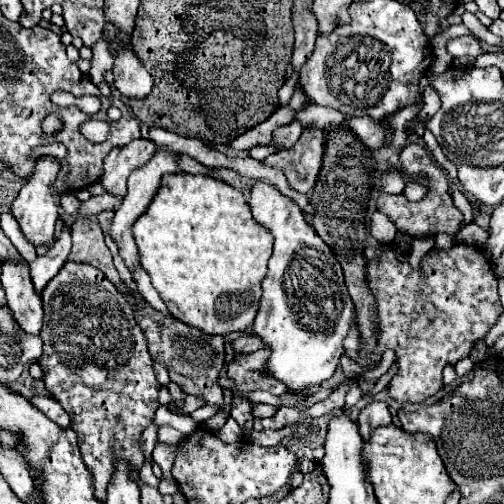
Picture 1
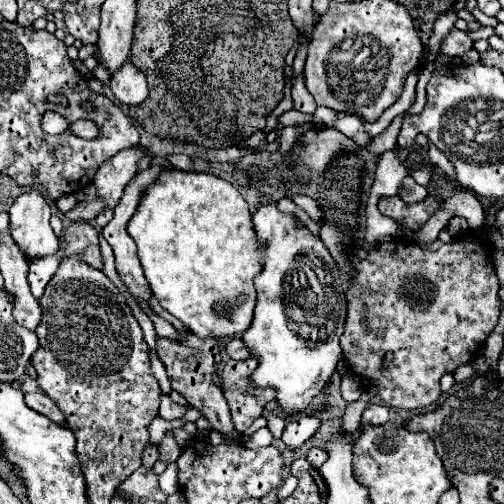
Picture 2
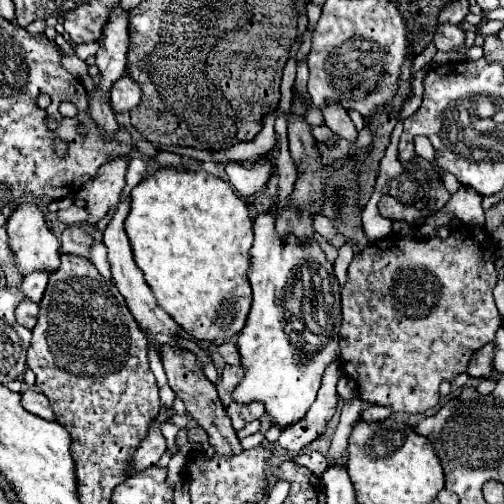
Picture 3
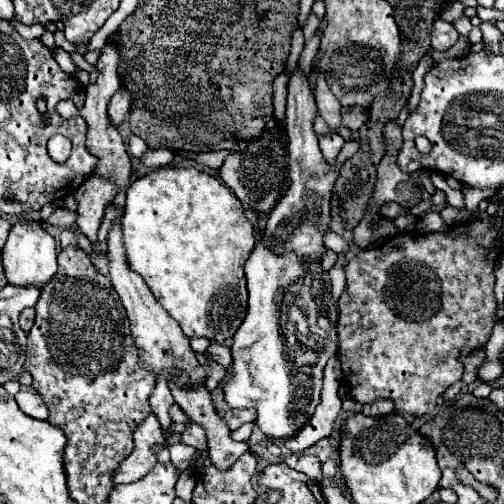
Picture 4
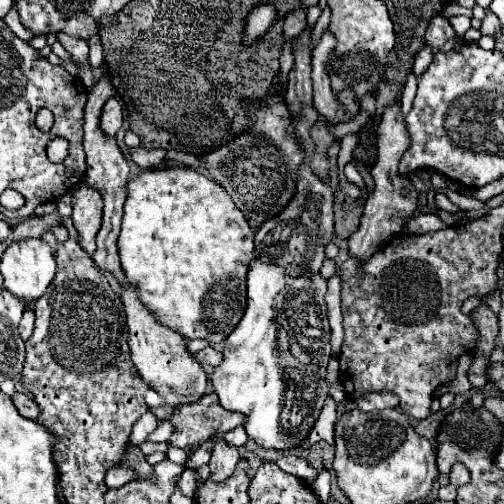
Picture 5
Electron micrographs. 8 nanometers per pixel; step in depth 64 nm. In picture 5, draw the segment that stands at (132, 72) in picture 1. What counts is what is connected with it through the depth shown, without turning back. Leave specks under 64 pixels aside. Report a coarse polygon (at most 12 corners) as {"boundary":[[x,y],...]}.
{"boundary":[[110,98],[100,114],[100,130],[114,138],[122,128],[122,104]]}

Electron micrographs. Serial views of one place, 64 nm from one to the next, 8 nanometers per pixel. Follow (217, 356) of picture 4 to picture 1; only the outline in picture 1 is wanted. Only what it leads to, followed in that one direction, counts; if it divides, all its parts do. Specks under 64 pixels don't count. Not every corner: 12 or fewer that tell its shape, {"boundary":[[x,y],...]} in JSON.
{"boundary":[[242,334],[232,342],[236,354],[264,348],[256,336]]}

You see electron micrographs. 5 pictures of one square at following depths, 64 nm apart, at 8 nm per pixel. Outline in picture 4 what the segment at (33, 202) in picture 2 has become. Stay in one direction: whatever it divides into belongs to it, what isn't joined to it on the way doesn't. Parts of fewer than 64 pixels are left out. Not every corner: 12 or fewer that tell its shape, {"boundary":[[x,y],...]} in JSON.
{"boundary":[[34,220],[12,226],[2,248],[8,284],[44,288],[56,242]]}

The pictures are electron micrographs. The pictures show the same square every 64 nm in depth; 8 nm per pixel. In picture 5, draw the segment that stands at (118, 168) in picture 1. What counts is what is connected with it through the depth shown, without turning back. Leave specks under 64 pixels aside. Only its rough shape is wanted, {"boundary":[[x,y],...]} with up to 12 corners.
{"boundary":[[86,184],[72,194],[80,246],[96,252],[102,200]]}

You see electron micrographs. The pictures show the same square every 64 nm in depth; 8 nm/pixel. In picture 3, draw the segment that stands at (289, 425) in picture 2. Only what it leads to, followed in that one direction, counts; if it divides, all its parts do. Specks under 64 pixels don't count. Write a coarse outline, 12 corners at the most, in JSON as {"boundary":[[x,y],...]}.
{"boundary":[[340,362],[322,376],[306,420],[284,428],[280,446],[300,452],[322,436],[336,412]]}

